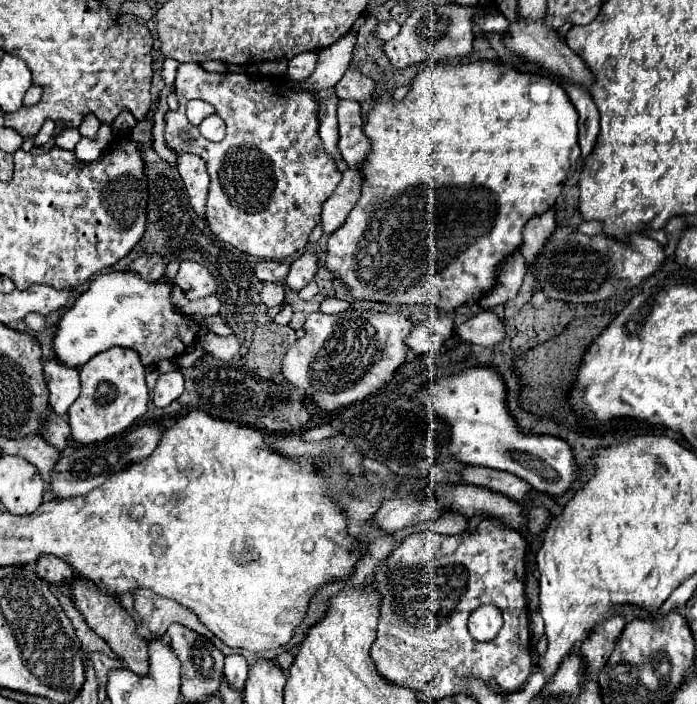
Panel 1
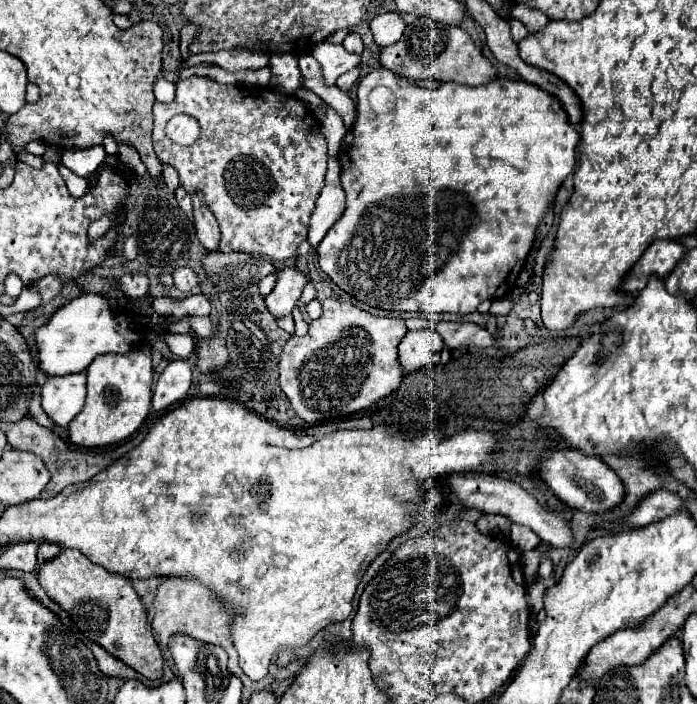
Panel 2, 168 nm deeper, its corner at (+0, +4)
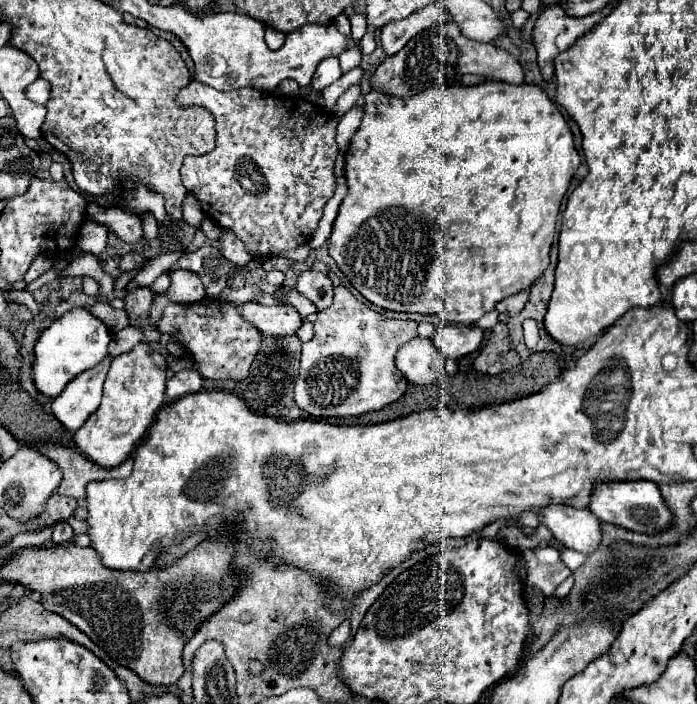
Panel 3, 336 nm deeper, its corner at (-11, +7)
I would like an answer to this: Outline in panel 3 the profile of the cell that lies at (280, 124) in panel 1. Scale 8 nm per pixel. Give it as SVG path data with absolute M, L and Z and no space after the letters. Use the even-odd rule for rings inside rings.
M191 82L181 88L175 102L181 108L207 108L217 124L217 148L203 156L187 156L181 168L183 184L199 198L203 212L219 226L231 228L241 242L245 242L245 248L253 258L281 256L283 252L305 244L315 232L323 206L335 188L333 170L337 160L337 118L301 96L263 94L255 88L221 92L201 82Z

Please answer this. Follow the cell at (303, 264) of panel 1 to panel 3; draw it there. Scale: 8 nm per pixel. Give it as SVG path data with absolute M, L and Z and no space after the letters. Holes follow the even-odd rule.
M245 302L239 310L247 322L255 324L259 330L271 336L295 334L301 326L301 316L291 304L261 306L257 302Z

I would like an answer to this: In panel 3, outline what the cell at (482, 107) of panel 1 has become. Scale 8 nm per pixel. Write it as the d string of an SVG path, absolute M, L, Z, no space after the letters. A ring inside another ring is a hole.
M481 82L477 86L451 86L451 88L427 88L415 96L399 98L389 96L383 90L373 88L365 94L365 116L351 138L345 178L349 184L349 194L345 196L339 216L333 224L329 236L329 256L337 262L339 270L351 280L353 288L365 296L371 304L397 310L397 312L419 312L419 314L439 314L443 320L453 324L473 324L483 314L491 312L497 302L507 296L529 288L547 268L549 250L555 236L555 220L561 200L571 184L575 170L581 164L579 152L569 130L569 122L563 118L553 100L543 88L535 84L507 84L507 82Z

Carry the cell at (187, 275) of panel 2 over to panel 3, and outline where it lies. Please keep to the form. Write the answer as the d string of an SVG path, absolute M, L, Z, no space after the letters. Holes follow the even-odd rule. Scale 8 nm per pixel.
M173 270L171 288L167 290L171 302L199 302L205 296L201 278L191 270Z

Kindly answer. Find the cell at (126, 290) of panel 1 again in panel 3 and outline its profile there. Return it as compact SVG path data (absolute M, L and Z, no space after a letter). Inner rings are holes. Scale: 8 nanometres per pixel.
M71 308L61 318L57 318L47 330L43 330L35 344L33 378L37 390L47 398L59 396L61 390L77 374L95 368L107 356L109 342L111 342L111 330L103 320L93 316L87 308Z

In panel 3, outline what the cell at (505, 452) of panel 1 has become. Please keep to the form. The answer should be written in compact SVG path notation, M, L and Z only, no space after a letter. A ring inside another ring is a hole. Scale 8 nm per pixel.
M599 480L591 492L589 510L595 516L599 516L601 522L609 522L645 534L655 534L659 530L665 530L673 520L671 512L667 510L661 498L657 484L647 480L609 480L609 482Z

